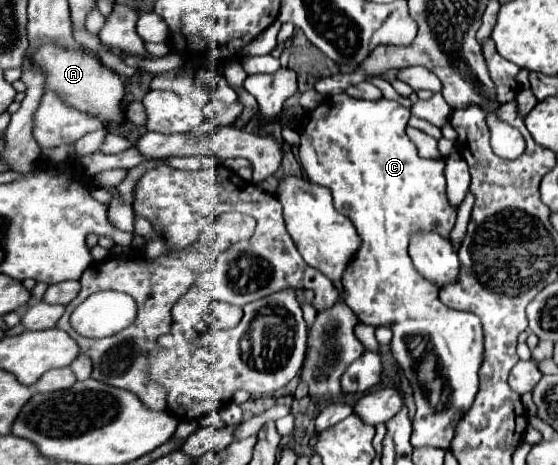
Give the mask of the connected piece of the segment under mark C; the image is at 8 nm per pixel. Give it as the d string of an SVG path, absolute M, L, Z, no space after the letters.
M345 92L335 94L325 98L313 112L307 112L299 124L299 158L309 180L331 188L335 208L353 222L361 238L361 246L341 278L345 286L345 304L361 322L371 326L389 326L393 330L391 352L409 378L417 404L411 446L447 448L453 440L457 422L463 418L477 394L477 372L483 360L483 330L475 314L445 306L439 300L439 290L435 290L435 286L431 286L431 282L415 270L407 254L411 234L425 230L449 238L457 216L457 210L449 204L445 192L445 158L431 160L417 156L413 142L405 134L409 116L409 110L393 100L383 98L379 102L371 102L355 100Z

